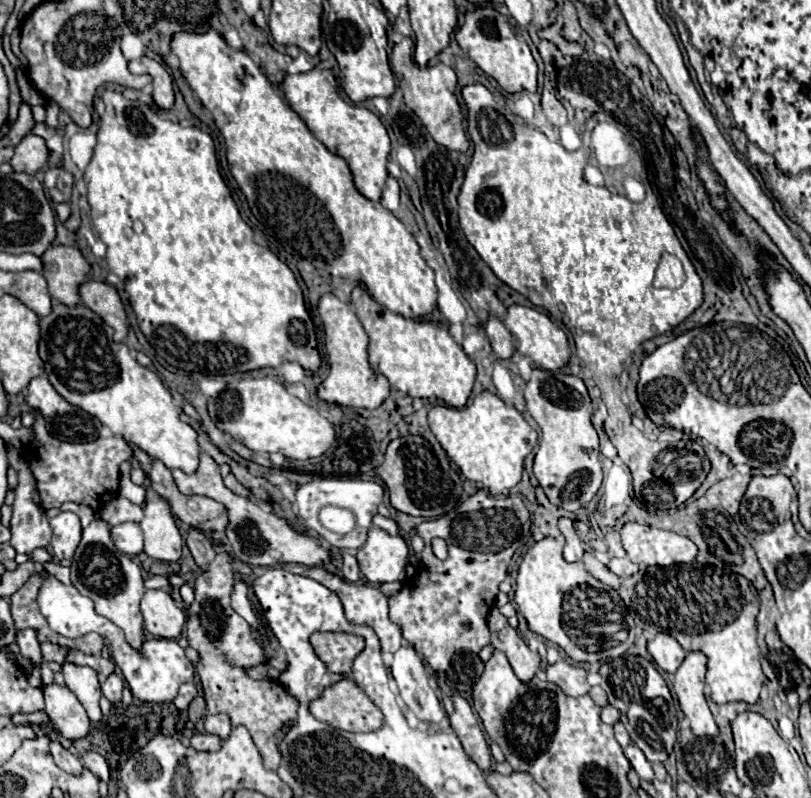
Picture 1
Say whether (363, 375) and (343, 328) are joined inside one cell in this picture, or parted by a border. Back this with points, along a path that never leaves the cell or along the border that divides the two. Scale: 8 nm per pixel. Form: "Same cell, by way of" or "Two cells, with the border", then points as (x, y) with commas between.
Same cell, by way of (364, 374)

